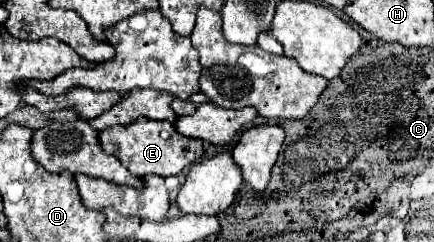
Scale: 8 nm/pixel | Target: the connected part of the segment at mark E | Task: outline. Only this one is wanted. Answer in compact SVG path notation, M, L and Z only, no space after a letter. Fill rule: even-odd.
M138 120L136 124L128 126L114 126L108 128L100 134L100 144L102 148L116 156L134 176L148 176L148 174L158 174L158 176L170 176L170 174L180 174L186 166L198 162L204 154L204 142L186 138L176 132L174 124L162 122L162 120Z

